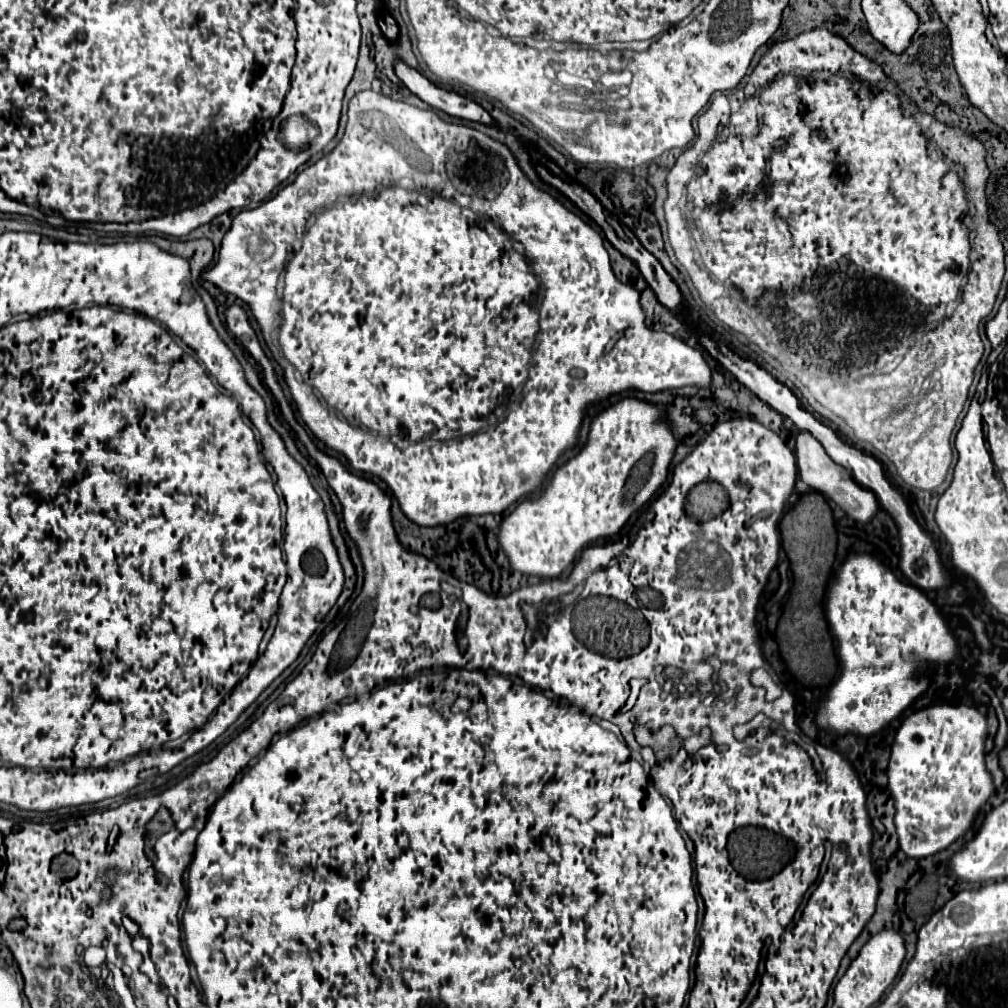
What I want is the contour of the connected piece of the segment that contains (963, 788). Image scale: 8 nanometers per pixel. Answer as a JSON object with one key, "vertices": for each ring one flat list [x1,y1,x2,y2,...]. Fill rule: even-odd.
{"vertices":[[933,705,911,713,893,743,887,767,888,786,895,799,895,829,900,835,899,847,909,858,924,858,947,849,973,825,977,813,995,793,993,775,985,767,983,739,987,737,985,717,967,705]]}

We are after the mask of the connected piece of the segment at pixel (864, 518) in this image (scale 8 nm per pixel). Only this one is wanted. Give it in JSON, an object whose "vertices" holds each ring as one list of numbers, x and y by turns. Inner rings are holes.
{"vertices":[[797,431,797,467,799,467,799,477,805,481,813,491,823,493,827,499,835,501,849,519,855,519,859,523,869,523,875,513,879,510,877,497,861,487,857,481,853,481,853,475,849,469,837,465,823,449,823,445,807,431]]}

